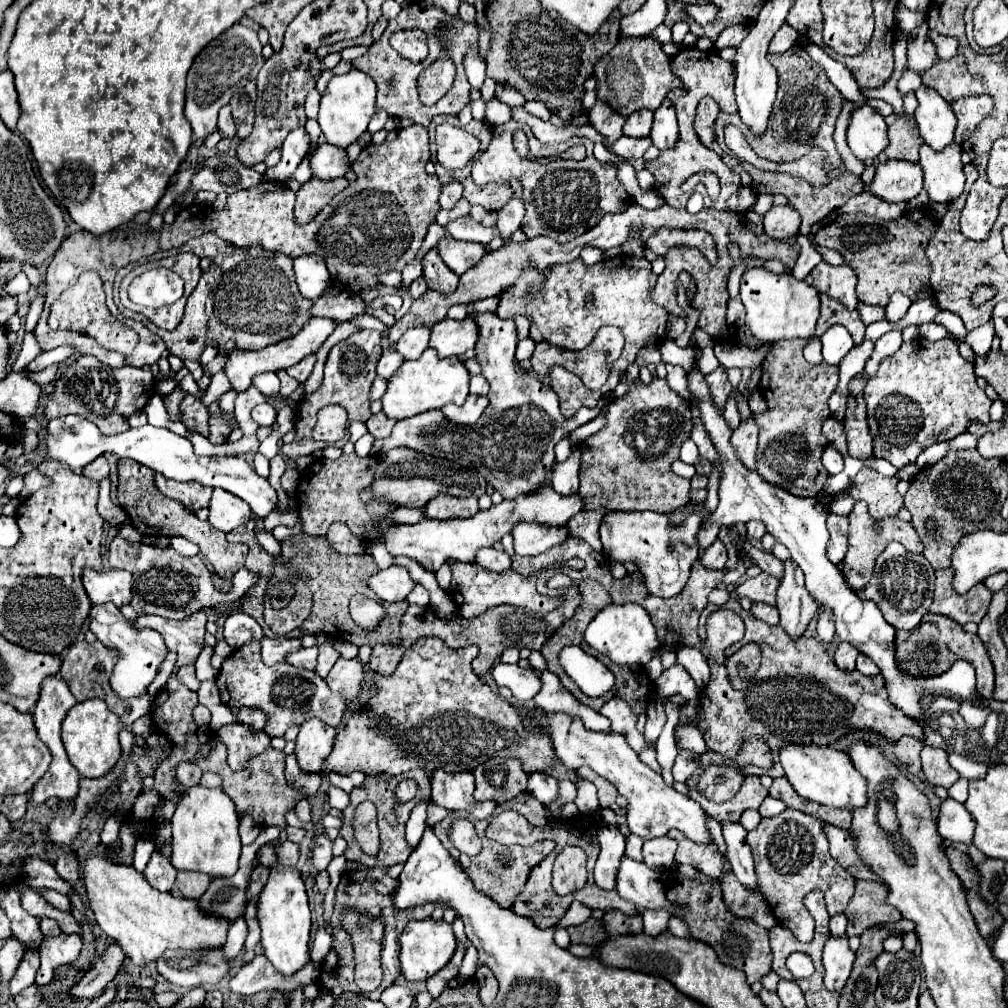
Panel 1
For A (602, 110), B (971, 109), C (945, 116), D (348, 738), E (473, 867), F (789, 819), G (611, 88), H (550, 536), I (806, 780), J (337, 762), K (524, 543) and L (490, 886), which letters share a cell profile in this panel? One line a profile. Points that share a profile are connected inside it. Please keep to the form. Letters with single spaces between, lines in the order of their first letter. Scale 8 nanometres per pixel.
A
B
C
D J
E L
F
G
H K
I

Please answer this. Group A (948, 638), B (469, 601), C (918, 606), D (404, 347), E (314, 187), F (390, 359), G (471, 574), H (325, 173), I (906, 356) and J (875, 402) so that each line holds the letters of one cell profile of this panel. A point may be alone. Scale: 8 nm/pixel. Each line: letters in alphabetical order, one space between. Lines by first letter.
A
B G
C
D
E
F
H
I J

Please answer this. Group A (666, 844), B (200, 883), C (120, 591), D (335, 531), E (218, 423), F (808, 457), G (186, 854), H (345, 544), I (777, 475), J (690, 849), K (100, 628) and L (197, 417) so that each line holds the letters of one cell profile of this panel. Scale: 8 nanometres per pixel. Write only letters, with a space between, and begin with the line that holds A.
A
B
C
D H
E
F I
G
J
K
L

